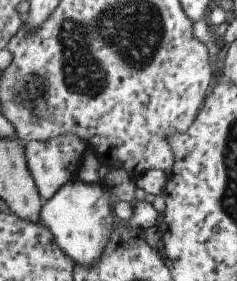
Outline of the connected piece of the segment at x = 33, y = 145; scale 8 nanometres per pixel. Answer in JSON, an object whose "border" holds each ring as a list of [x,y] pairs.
{"border":[[[66,133],[50,139],[50,141],[34,140],[27,144],[28,159],[30,169],[32,169],[35,179],[37,180],[38,189],[46,202],[54,199],[58,193],[70,183],[79,179],[81,162],[84,160],[86,153],[90,152],[88,141],[84,141],[82,137],[74,135],[74,133]]]}

